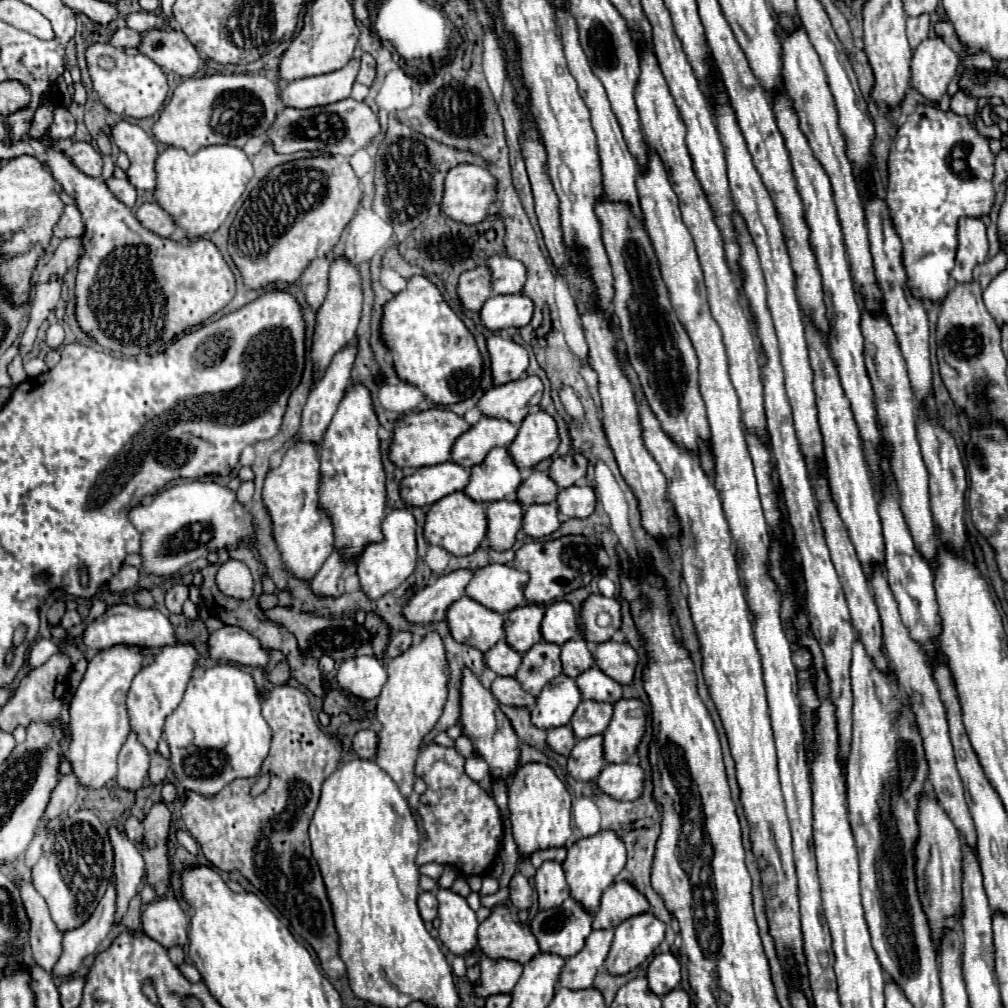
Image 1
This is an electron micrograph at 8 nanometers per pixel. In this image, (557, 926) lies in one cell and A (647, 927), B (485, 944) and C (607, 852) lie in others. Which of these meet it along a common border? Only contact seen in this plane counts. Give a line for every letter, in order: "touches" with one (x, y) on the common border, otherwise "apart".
A: apart
B: touches (535, 937)
C: touches (582, 905)

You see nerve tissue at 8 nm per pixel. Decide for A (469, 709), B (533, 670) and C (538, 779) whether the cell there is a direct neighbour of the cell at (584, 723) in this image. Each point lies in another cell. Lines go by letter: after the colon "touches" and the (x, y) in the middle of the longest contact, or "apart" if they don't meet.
A: apart
B: apart
C: apart

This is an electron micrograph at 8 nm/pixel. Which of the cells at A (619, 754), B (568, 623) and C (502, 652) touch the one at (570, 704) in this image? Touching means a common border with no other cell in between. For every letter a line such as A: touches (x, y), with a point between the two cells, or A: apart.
A: apart
B: apart
C: apart

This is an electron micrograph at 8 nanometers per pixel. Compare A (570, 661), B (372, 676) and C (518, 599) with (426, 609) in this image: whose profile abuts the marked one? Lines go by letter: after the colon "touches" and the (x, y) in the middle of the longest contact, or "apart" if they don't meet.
A: apart
B: apart
C: touches (469, 582)

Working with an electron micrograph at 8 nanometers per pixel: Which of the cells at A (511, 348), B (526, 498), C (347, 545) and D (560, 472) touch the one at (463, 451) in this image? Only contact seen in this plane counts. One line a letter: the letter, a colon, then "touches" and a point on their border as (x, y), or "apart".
A: apart
B: apart
C: apart
D: apart

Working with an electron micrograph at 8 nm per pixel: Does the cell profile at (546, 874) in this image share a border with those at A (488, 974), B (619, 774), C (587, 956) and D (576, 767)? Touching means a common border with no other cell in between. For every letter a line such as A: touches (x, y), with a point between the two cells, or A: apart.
A: apart
B: apart
C: apart
D: apart

